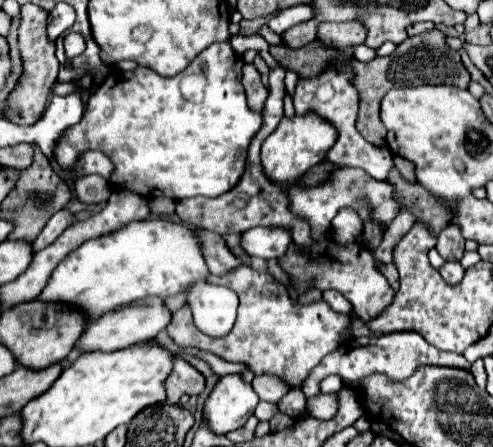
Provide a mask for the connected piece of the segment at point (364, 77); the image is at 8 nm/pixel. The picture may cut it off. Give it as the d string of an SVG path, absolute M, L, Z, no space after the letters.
M433 28L431 32L423 32L423 34L417 34L417 36L403 40L391 56L375 58L367 64L355 62L353 66L357 70L355 86L361 94L357 130L375 146L381 146L385 142L385 126L379 118L379 104L381 104L381 98L385 96L385 92L389 92L395 86L401 86L401 84L411 84L411 86L455 84L459 88L467 88L469 82L471 82L471 76L465 70L465 66L459 58L459 52L451 50L447 46L447 34L437 30L437 28Z

